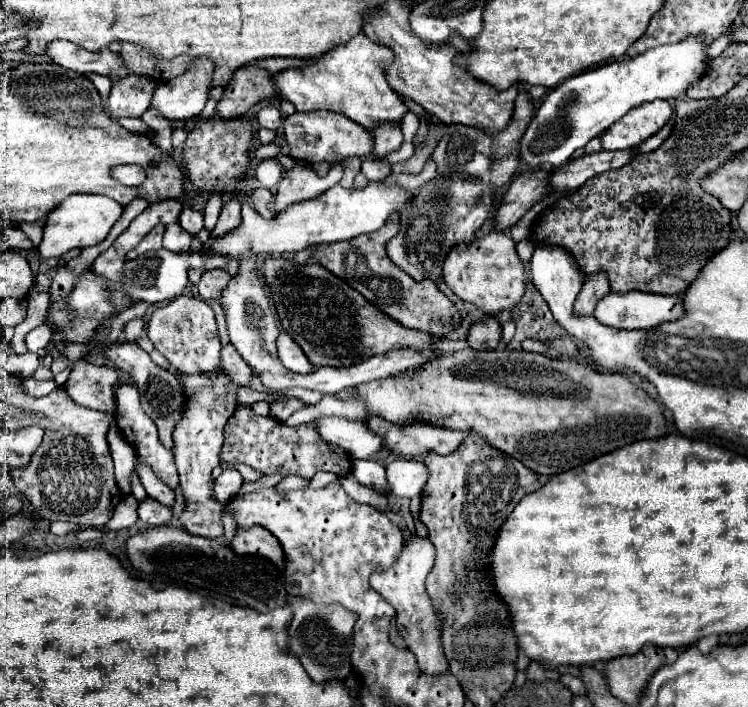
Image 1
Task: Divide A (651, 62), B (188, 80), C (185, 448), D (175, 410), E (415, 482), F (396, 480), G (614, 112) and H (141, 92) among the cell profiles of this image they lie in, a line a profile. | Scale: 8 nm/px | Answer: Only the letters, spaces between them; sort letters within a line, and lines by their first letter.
A G
B
C
D
E F
H

